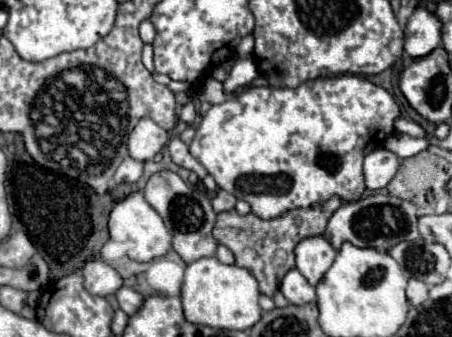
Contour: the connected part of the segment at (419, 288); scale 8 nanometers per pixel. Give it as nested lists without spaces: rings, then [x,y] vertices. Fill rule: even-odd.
[[[410,279],[408,287],[406,287],[406,295],[408,295],[408,301],[414,307],[418,307],[420,303],[424,303],[428,299],[428,287],[418,279]]]

